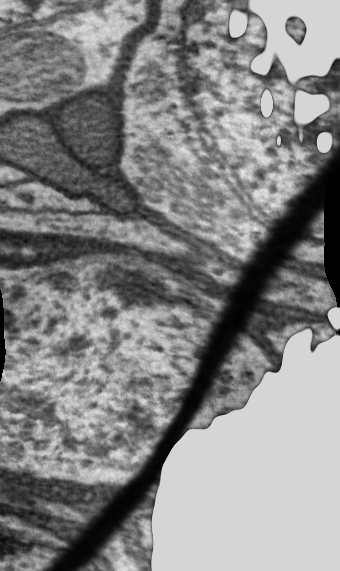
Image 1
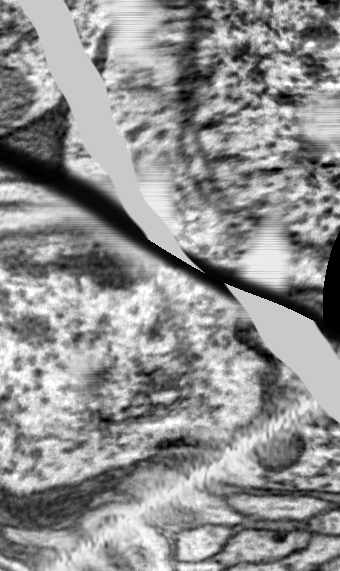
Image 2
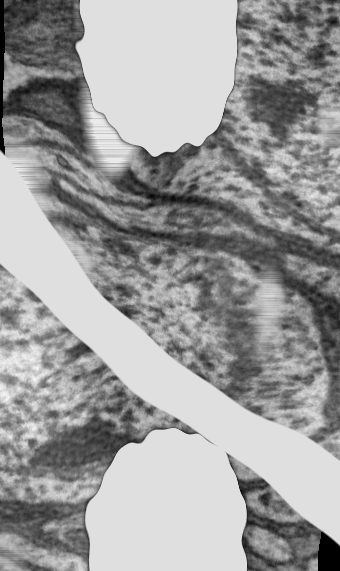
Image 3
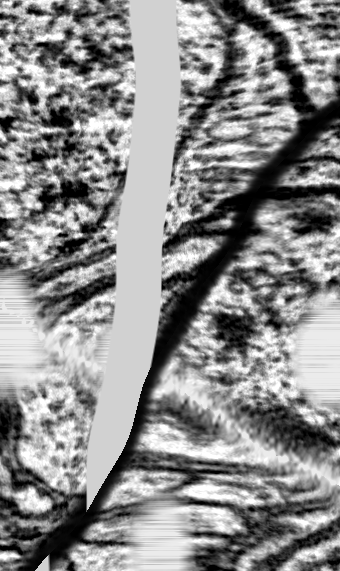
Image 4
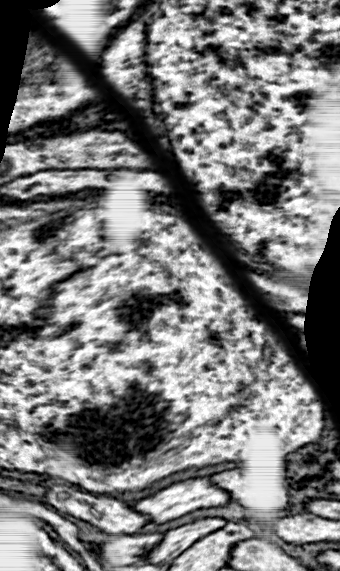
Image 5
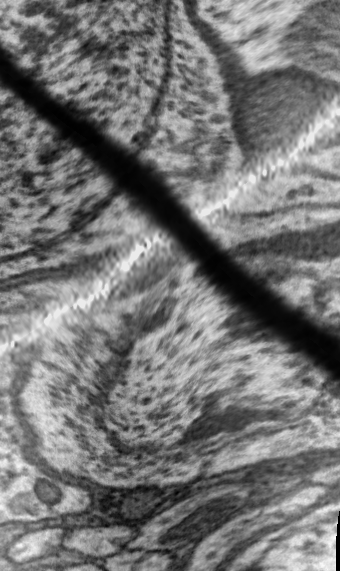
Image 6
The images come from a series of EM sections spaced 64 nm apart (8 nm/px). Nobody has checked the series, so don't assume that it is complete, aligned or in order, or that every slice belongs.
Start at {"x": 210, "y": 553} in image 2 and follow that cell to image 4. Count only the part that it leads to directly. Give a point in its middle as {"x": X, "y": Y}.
{"x": 219, "y": 520}

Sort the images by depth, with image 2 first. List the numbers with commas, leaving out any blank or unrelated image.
2, 1, 6, 3, 4, 5

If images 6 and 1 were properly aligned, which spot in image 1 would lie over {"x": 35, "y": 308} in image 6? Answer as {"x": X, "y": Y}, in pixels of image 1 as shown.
{"x": 278, "y": 288}

